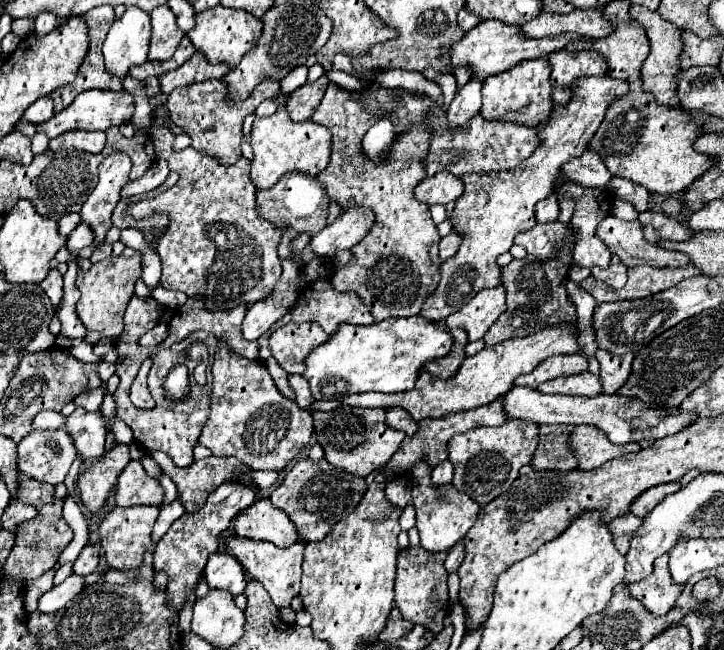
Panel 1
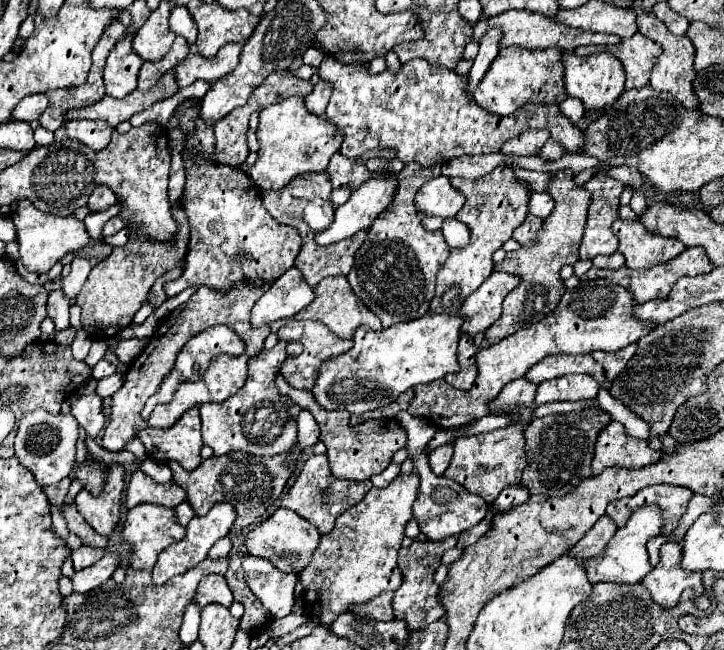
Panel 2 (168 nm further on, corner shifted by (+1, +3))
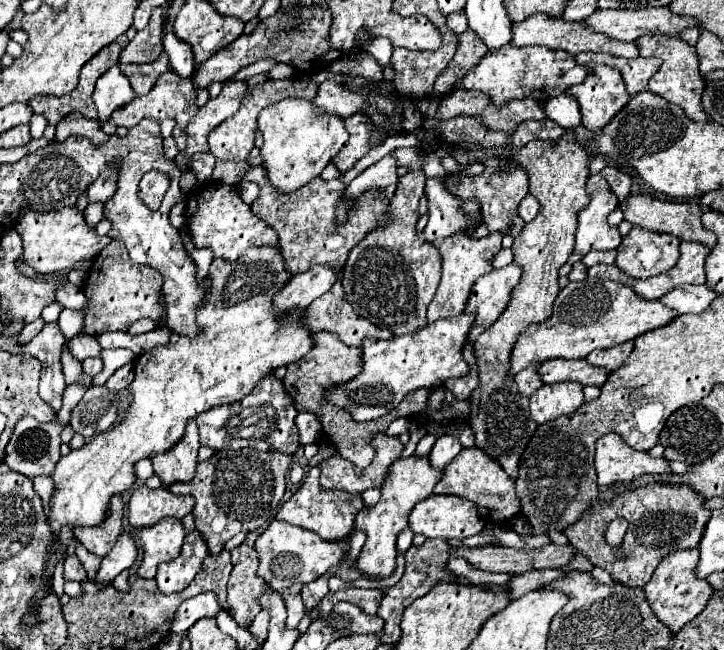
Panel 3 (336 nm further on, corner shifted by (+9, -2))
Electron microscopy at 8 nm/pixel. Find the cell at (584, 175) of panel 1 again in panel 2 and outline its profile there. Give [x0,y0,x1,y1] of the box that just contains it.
[318,56,584,168]

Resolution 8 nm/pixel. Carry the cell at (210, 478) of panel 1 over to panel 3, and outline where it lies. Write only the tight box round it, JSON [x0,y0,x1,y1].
[170,449,292,555]

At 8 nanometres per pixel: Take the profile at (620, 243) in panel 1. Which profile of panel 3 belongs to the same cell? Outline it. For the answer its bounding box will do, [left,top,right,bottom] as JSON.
[616,227,680,279]

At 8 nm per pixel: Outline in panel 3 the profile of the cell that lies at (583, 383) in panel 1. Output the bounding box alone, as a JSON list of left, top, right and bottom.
[530,383,584,425]

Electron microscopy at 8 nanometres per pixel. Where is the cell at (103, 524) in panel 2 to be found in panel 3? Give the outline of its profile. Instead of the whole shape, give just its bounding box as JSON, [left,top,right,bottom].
[74,497,124,557]

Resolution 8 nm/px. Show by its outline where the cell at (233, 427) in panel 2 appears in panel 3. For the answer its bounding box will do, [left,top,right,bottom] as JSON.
[196,373,298,455]

